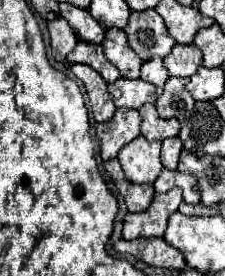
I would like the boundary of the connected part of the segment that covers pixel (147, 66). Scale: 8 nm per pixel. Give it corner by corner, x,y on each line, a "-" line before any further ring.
154,57
154,59
150,59
150,61
144,61
144,63
142,63
142,79
148,81
148,83
152,83
152,85
156,85
156,93
160,95
164,83
166,83
166,79
168,79
168,69
164,67
162,59

